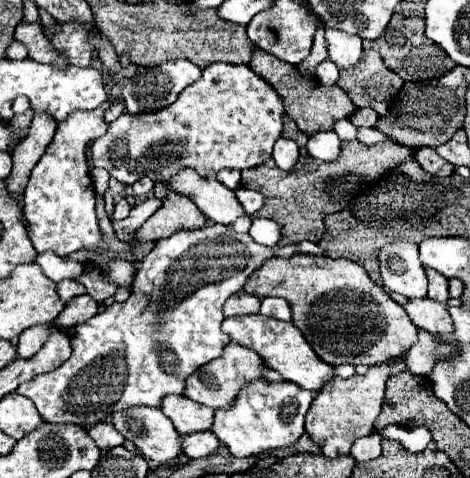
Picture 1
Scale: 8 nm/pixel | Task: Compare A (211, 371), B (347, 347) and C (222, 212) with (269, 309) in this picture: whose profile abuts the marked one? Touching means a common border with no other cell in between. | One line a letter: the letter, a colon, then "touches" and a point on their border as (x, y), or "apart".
A: apart
B: touches (285, 300)
C: apart

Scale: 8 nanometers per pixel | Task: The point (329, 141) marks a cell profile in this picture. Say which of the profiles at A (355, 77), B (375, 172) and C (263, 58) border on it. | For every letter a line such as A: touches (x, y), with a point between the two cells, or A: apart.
A: apart
B: touches (326, 160)
C: touches (321, 131)

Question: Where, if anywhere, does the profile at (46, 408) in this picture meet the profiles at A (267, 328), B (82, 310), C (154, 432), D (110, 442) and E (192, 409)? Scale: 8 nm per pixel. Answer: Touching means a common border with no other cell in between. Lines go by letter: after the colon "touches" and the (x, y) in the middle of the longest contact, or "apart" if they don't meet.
A: touches (223, 331)
B: touches (88, 320)
C: touches (131, 407)
D: touches (97, 423)
E: touches (173, 393)

